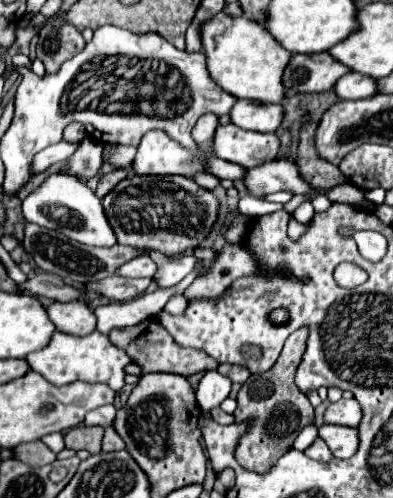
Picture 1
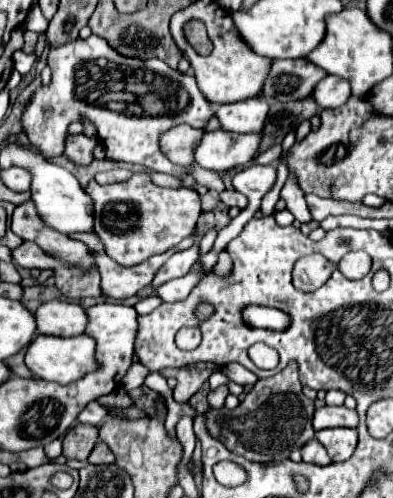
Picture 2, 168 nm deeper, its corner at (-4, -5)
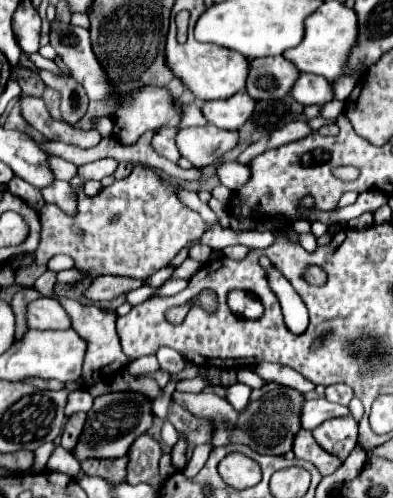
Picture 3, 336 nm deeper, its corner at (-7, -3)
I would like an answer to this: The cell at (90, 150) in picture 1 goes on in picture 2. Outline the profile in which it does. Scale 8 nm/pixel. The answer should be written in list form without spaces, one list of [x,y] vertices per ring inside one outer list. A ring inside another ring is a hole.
[[[77,135],[77,137],[67,137],[65,141],[65,157],[77,165],[77,167],[89,167],[93,163],[93,149],[97,145],[95,137],[85,137],[85,135]]]

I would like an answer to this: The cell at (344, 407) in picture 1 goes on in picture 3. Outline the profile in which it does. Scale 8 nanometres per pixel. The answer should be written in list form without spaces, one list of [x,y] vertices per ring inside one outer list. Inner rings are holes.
[[[326,397],[320,399],[308,399],[304,401],[304,411],[300,411],[300,425],[302,429],[314,429],[320,423],[324,423],[326,419],[332,417],[342,417],[348,413],[348,407],[338,405],[338,403],[330,403]]]

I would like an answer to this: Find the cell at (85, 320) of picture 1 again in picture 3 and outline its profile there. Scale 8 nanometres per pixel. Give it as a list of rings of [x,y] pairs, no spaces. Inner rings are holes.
[[[40,297],[26,305],[26,323],[32,329],[68,329],[70,317],[56,299]]]

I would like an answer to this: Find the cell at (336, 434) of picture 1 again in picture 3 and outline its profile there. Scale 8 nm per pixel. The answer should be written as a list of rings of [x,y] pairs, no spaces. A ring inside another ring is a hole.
[[[344,415],[344,417],[324,421],[320,427],[312,431],[312,435],[324,451],[344,461],[352,453],[358,441],[358,425],[352,419],[352,415]]]

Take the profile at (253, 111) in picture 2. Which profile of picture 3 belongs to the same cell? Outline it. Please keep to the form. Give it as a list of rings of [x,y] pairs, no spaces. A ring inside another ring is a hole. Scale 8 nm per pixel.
[[[236,93],[228,99],[206,101],[202,105],[202,115],[210,125],[216,125],[226,131],[238,131],[252,115],[254,101],[248,93]]]

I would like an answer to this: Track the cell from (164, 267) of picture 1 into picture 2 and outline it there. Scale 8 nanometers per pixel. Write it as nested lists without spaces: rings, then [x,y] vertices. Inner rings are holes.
[[[148,296],[141,301],[139,301],[135,306],[135,310],[139,315],[145,315],[151,313],[155,308],[157,308],[162,303],[161,298],[158,296]]]

